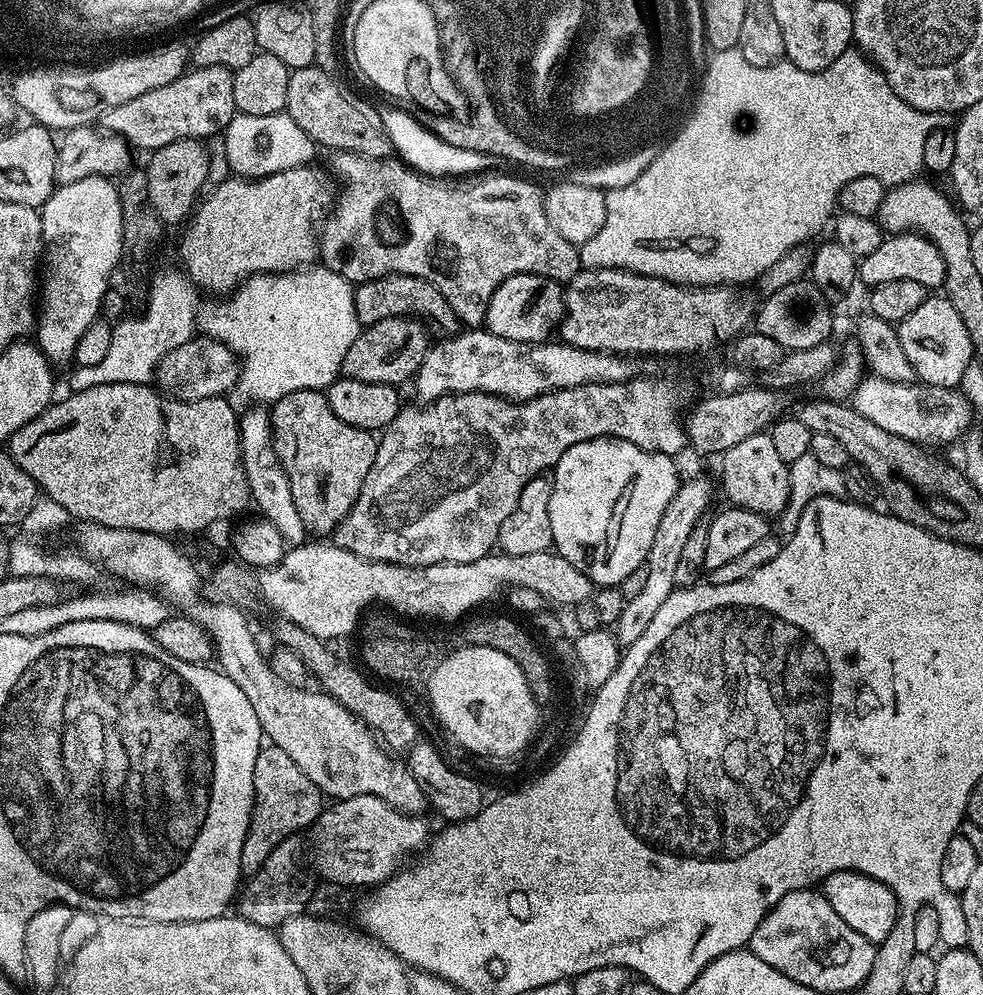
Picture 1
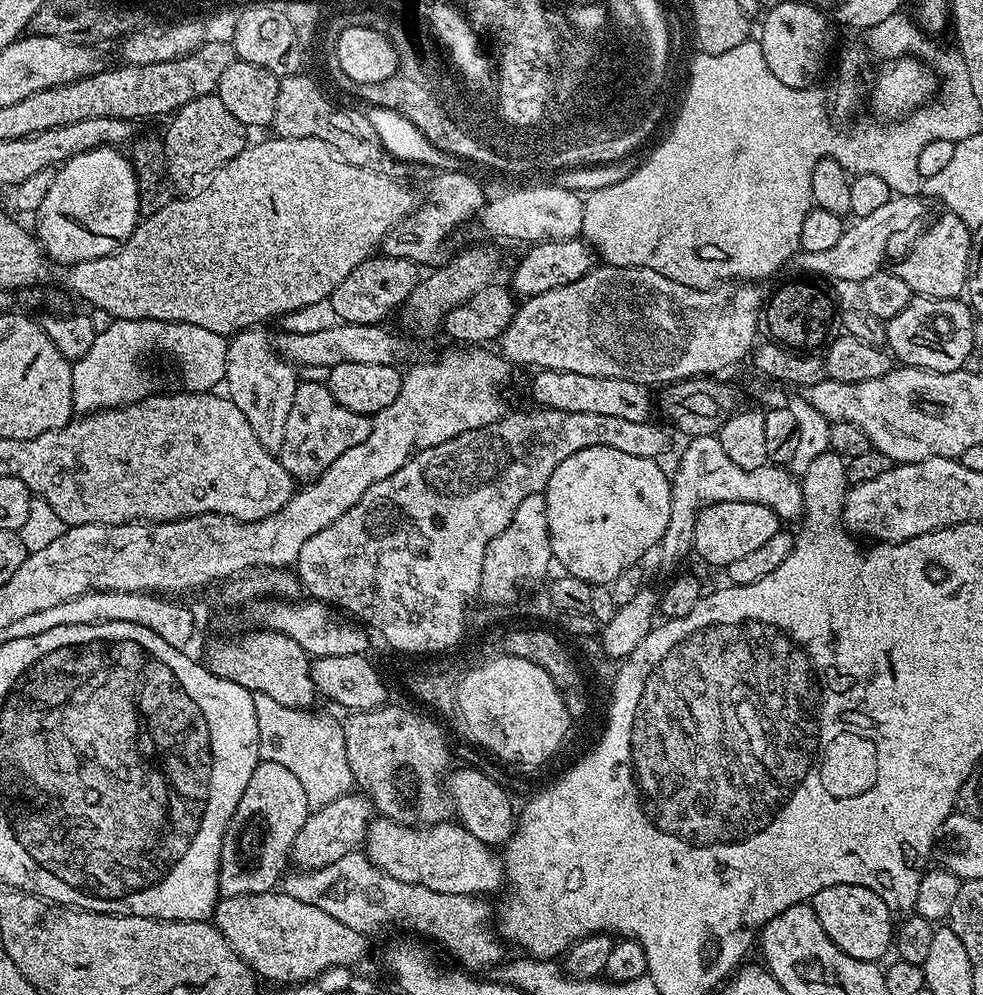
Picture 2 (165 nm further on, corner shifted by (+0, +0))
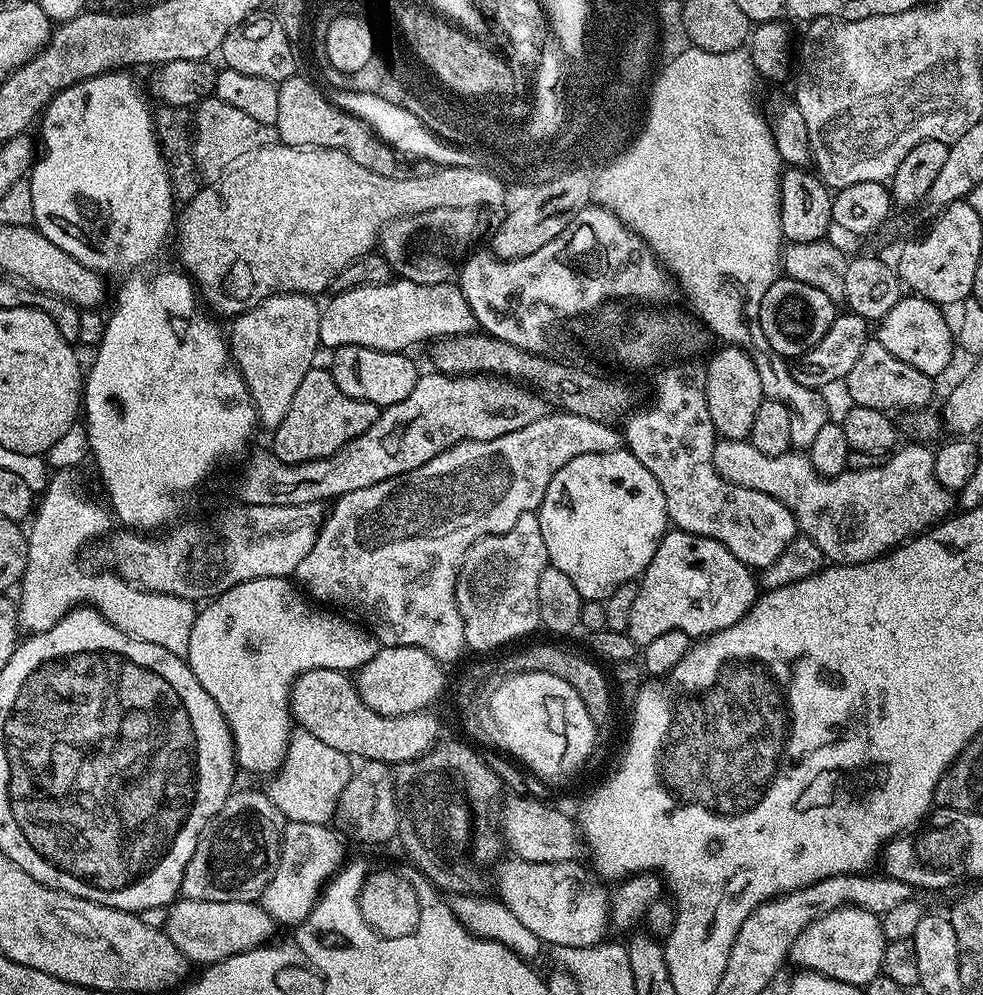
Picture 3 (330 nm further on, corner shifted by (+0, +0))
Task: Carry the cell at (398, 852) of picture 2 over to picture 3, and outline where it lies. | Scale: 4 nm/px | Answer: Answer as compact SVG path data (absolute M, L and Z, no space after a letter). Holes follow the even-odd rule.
M519 858L508 860L498 868L498 899L531 932L538 934L541 945L553 944L556 950L562 947L594 947L607 937L604 935L610 929L609 889L604 889L599 879L592 880L593 873L588 873L580 862L526 862Z

